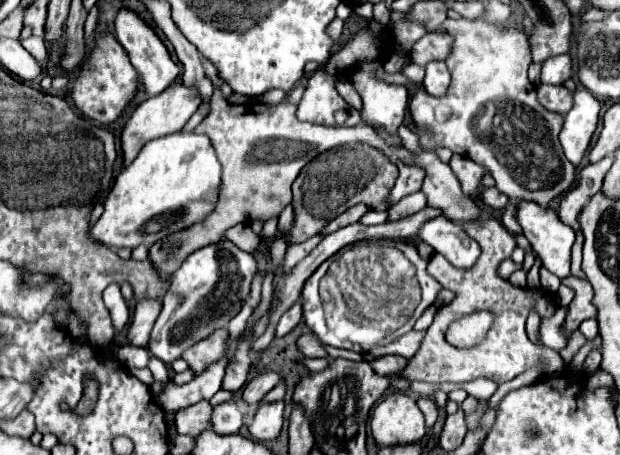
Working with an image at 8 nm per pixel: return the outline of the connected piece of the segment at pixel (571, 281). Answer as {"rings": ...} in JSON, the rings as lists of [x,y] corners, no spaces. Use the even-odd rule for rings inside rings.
{"rings":[[[568,275],[566,279],[562,279],[562,283],[576,291],[574,301],[568,305],[568,313],[562,327],[562,333],[570,337],[584,319],[590,319],[596,315],[596,309],[592,305],[592,285],[588,283],[588,279],[576,279]]]}

